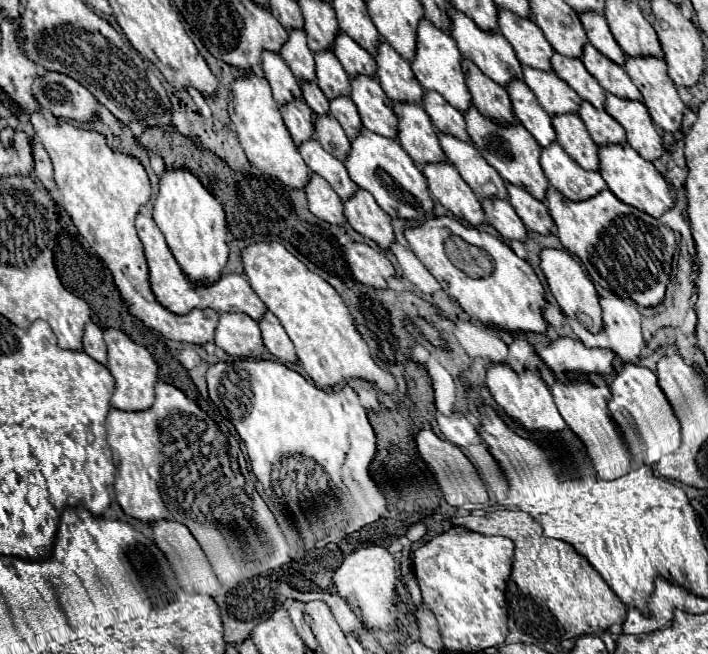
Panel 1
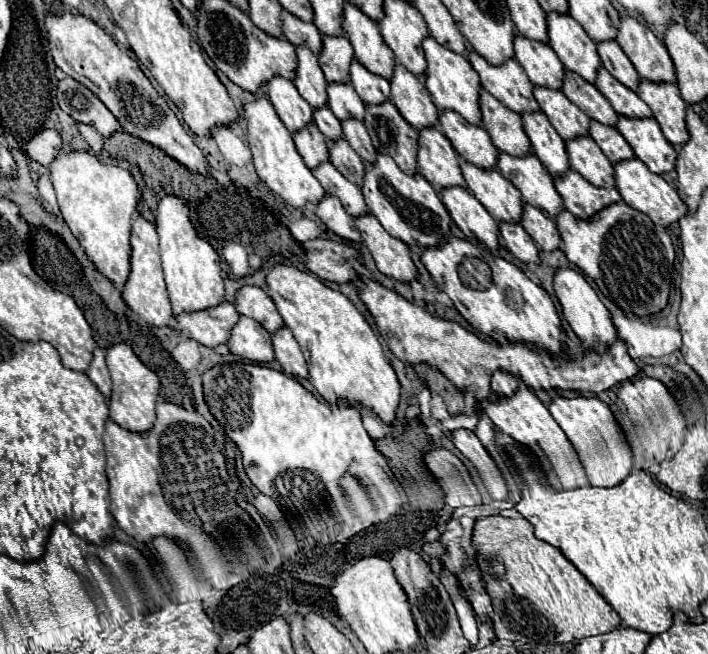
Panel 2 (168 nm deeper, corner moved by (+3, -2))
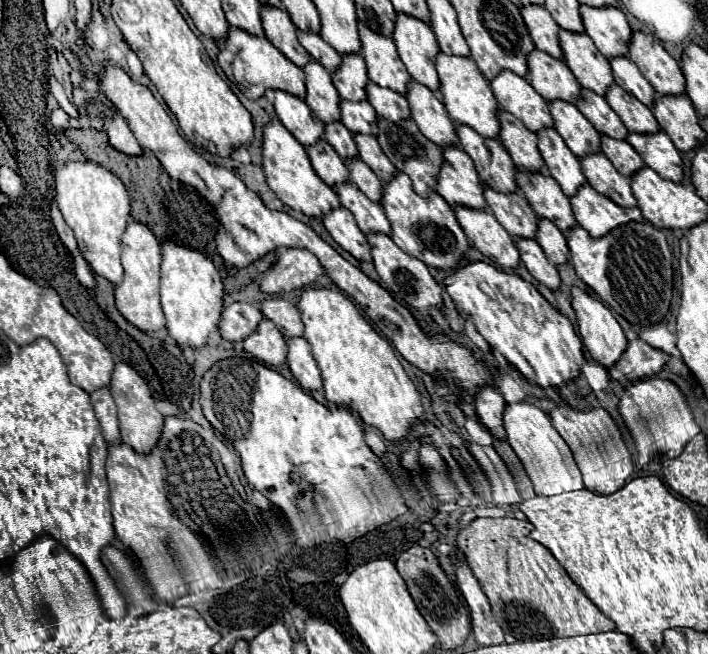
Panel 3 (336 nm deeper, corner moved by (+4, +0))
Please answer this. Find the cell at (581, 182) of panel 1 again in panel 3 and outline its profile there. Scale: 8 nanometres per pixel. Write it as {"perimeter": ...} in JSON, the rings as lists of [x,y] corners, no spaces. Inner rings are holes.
{"perimeter":[[[583,183],[569,201],[577,223],[589,231],[591,237],[603,237],[617,225],[643,219],[637,207],[621,207],[609,197],[597,193],[589,183]]]}

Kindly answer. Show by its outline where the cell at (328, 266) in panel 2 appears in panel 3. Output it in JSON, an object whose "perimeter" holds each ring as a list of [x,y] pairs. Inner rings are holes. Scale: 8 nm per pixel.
{"perimeter":[[[283,247],[277,251],[277,265],[263,275],[259,285],[265,293],[287,293],[311,285],[323,275],[323,265],[309,249]]]}

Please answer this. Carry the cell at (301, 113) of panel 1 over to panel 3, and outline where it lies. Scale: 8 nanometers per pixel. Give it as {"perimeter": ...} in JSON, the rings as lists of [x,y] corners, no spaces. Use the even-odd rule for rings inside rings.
{"perimeter":[[[319,139],[315,145],[305,147],[305,151],[309,153],[309,159],[311,159],[315,173],[327,185],[337,185],[337,183],[343,183],[349,179],[349,171],[343,165],[343,159],[335,153],[335,149],[327,141]]]}

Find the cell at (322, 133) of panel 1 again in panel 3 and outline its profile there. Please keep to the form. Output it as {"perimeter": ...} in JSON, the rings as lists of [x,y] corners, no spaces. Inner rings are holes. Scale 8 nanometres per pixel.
{"perimeter":[[[353,157],[353,159],[343,159],[347,169],[349,169],[349,181],[355,183],[371,201],[377,201],[381,199],[381,191],[383,191],[383,185],[379,181],[379,177],[369,169],[369,165],[365,165],[361,159]]]}

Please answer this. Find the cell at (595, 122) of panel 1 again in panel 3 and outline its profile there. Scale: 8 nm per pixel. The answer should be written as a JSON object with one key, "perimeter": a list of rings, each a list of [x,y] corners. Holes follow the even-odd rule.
{"perimeter":[[[603,135],[601,137],[601,151],[615,165],[615,169],[625,177],[631,177],[637,169],[645,167],[643,159],[637,155],[637,151],[623,139],[613,139],[613,137]]]}

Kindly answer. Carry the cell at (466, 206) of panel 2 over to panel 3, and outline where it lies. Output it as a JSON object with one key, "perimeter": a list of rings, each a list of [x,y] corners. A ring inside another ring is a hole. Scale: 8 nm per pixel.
{"perimeter":[[[463,205],[453,209],[465,235],[483,255],[503,269],[513,269],[519,265],[519,251],[513,245],[513,237],[501,227],[493,213],[487,209],[471,209]]]}

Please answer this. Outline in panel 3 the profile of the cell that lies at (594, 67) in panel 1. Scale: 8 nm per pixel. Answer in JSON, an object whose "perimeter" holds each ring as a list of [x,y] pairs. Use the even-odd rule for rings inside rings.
{"perimeter":[[[617,83],[609,87],[609,91],[605,93],[605,99],[609,101],[611,109],[621,117],[621,121],[625,123],[629,131],[633,133],[657,133],[659,131],[659,123],[653,117],[651,109],[643,105],[631,93],[625,93]]]}

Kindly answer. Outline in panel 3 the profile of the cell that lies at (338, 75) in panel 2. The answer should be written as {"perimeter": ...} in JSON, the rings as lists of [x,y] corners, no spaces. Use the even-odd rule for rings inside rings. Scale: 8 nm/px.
{"perimeter":[[[345,53],[341,55],[341,65],[331,73],[333,85],[339,95],[347,101],[363,101],[365,99],[365,85],[369,77],[365,73],[365,61],[359,53]]]}

